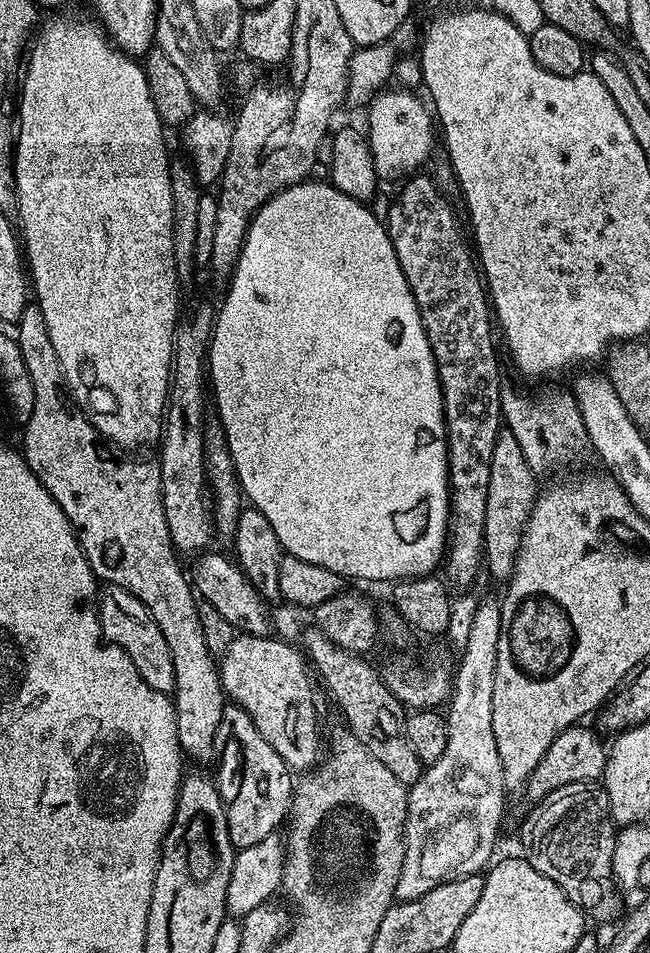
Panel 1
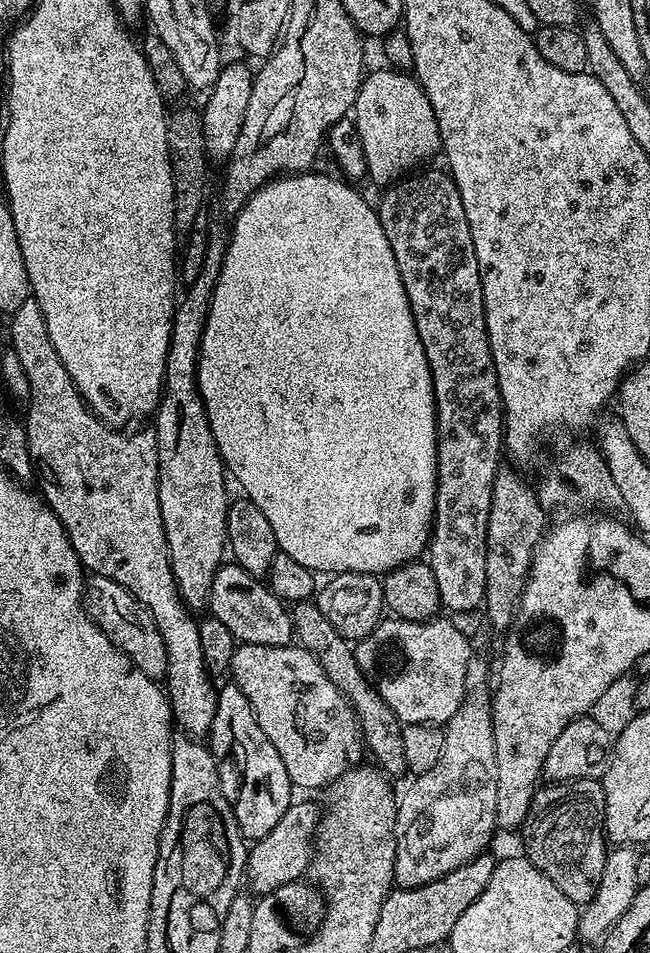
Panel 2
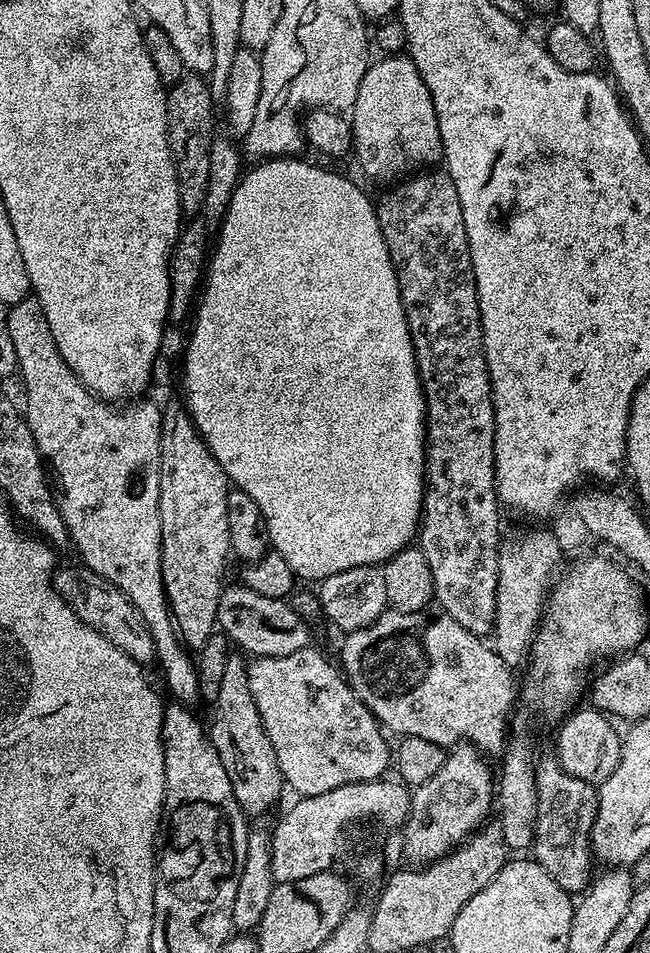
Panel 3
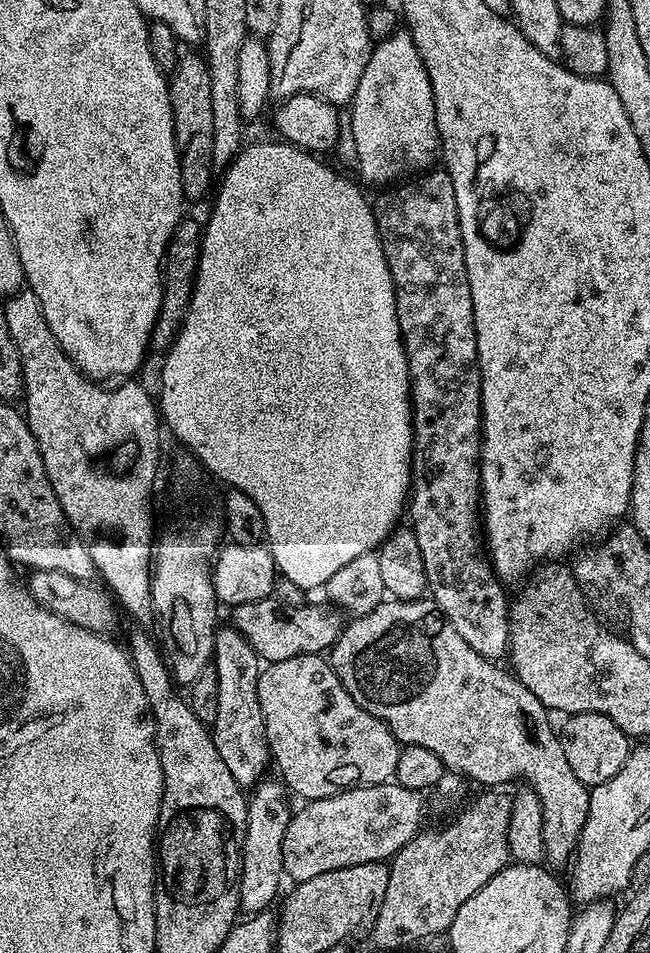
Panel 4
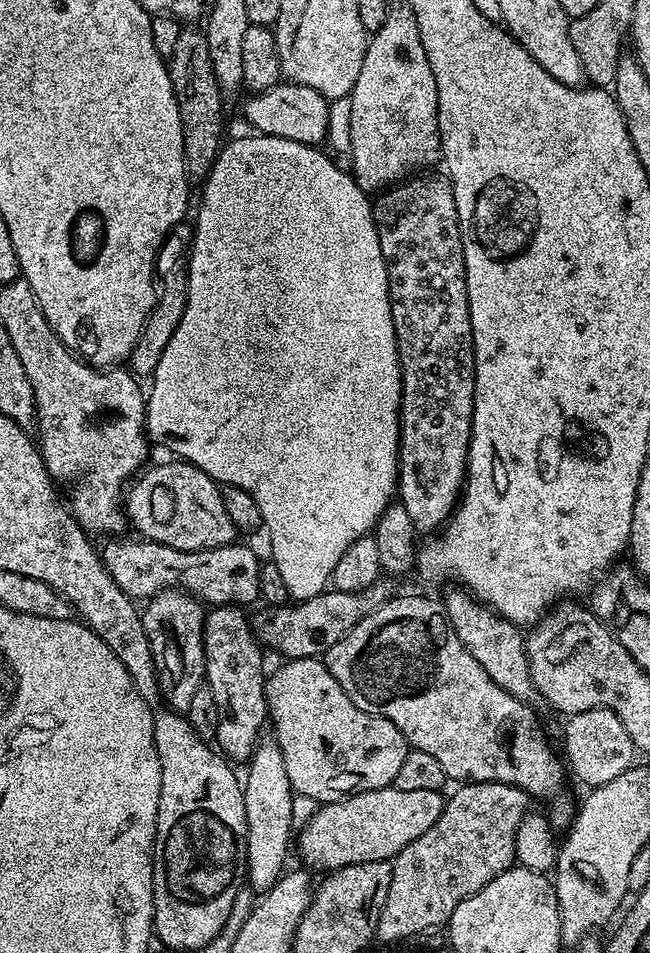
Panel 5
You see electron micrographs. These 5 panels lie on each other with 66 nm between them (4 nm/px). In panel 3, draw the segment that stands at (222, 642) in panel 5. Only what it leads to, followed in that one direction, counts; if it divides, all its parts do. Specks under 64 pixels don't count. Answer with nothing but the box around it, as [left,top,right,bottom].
[210,654,286,818]

